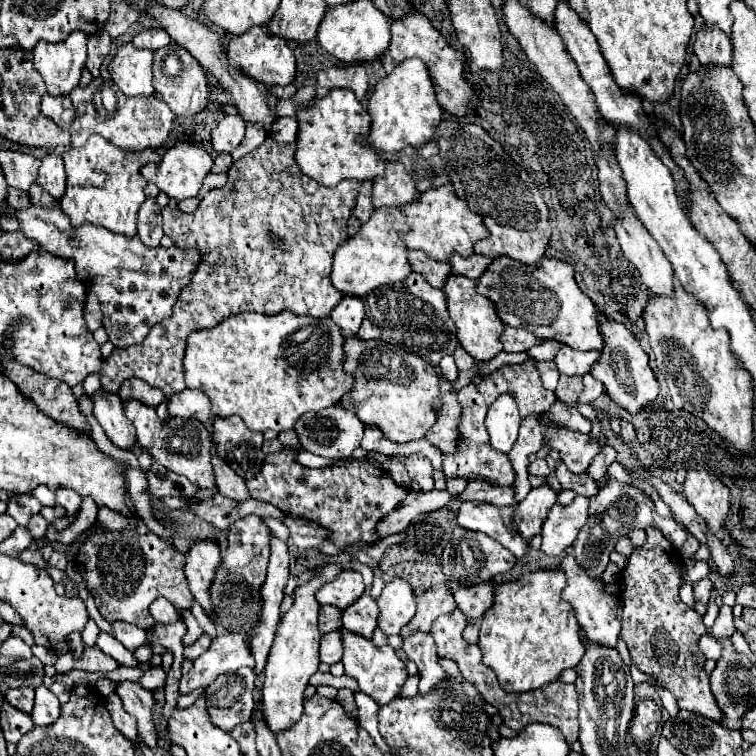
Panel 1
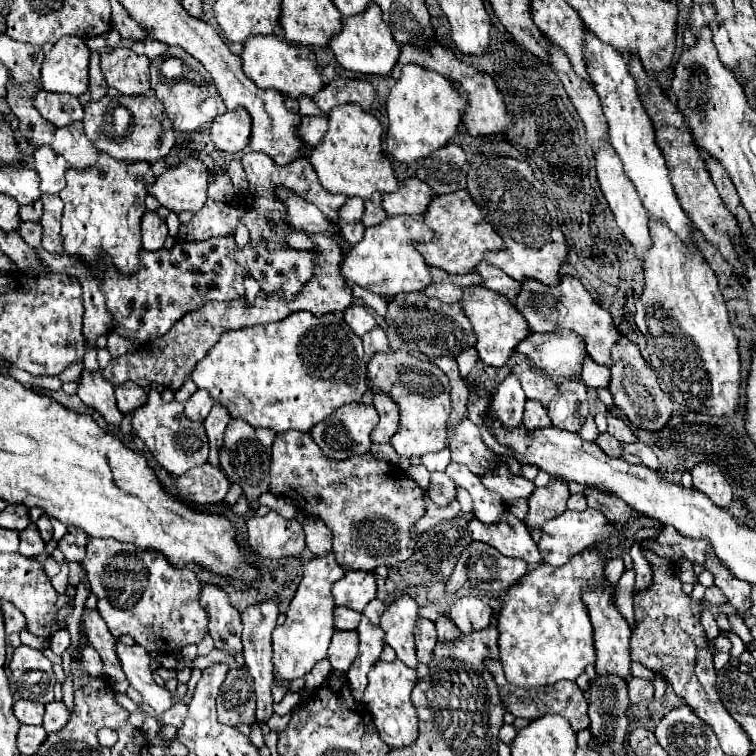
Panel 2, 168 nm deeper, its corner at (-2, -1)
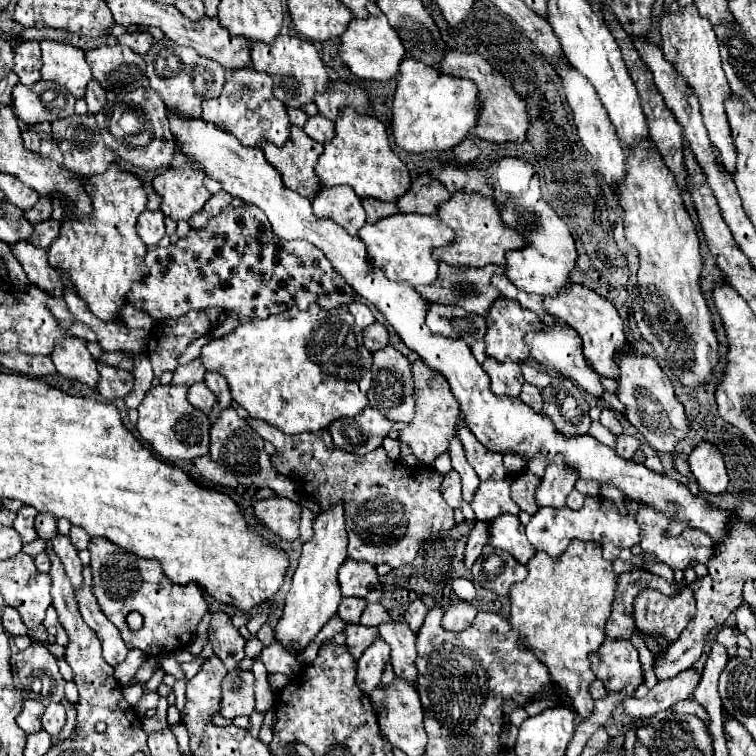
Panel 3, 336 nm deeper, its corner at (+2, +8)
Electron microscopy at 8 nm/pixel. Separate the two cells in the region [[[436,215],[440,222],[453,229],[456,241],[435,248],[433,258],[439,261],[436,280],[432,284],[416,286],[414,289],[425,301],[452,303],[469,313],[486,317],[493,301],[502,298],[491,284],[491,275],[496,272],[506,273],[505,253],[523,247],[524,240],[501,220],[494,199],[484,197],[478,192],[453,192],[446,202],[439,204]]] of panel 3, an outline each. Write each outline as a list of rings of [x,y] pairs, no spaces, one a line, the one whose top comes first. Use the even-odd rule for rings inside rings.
[[[463,190],[453,192],[446,202],[439,204],[436,215],[440,222],[453,229],[456,241],[447,246],[435,248],[433,258],[451,266],[479,268],[488,265],[504,265],[505,253],[524,245],[524,240],[501,220],[494,199],[484,197],[478,192]]]
[[[439,261],[438,276],[432,284],[420,285],[414,287],[415,291],[425,298],[425,301],[436,303],[452,303],[461,306],[467,312],[479,314],[486,317],[488,310],[496,300],[502,298],[495,286],[491,284],[491,275],[506,273],[506,265],[488,265],[479,268],[467,266],[451,266],[450,264]]]

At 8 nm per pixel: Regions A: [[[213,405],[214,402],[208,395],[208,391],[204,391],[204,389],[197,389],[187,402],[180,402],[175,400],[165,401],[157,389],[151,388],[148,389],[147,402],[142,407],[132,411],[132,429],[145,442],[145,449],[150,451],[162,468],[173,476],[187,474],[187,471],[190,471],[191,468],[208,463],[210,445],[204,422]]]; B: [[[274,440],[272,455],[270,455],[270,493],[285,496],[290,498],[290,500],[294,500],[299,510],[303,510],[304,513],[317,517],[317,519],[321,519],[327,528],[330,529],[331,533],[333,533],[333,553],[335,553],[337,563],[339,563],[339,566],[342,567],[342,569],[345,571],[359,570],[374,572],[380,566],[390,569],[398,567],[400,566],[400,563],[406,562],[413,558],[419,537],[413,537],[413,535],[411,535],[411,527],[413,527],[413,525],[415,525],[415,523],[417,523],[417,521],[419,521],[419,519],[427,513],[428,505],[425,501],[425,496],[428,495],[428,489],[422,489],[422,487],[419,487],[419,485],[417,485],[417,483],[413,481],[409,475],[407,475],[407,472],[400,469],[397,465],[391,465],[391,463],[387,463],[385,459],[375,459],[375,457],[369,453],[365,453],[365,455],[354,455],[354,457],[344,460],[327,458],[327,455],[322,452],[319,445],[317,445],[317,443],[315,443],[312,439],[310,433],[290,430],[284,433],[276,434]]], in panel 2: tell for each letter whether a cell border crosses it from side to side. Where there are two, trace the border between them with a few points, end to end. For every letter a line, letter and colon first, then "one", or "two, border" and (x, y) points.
A: two, border (184, 402), (183, 413), (192, 420), (203, 422)
B: one

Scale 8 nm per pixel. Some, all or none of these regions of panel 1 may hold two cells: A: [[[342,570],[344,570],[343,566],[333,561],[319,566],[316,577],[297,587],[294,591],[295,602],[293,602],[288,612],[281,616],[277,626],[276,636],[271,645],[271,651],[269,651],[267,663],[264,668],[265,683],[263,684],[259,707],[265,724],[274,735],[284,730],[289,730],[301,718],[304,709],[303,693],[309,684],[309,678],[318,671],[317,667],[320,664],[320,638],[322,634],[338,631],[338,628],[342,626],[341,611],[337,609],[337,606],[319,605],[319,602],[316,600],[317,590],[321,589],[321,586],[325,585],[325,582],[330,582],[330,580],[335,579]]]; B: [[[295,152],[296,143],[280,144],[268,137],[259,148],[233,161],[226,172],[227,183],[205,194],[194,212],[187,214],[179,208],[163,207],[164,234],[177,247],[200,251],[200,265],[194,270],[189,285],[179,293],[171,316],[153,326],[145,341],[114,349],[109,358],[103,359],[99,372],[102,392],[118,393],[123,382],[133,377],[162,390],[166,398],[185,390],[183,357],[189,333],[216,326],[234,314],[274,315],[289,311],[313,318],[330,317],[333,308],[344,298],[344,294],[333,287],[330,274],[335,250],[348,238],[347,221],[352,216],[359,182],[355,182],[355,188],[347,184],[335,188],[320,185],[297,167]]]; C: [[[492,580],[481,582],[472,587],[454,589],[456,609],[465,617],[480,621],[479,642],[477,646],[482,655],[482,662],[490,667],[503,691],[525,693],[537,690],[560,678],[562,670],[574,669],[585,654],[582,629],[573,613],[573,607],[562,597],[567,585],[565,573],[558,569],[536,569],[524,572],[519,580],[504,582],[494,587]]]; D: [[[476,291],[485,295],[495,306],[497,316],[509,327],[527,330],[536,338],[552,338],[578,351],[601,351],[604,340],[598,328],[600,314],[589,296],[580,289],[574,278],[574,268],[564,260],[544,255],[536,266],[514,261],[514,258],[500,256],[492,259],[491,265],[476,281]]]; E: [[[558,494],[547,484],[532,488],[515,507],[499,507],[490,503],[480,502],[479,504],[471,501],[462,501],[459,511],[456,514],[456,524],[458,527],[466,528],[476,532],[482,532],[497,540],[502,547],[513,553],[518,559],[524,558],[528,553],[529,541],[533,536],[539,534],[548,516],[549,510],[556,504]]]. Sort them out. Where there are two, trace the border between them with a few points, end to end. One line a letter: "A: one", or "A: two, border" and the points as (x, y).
A: two, border (320, 605), (317, 613), (317, 629), (321, 634)
B: one
C: two, border (494, 587), (492, 603), (483, 613), (480, 620)
D: one
E: two, border (514, 507), (512, 525), (528, 541)

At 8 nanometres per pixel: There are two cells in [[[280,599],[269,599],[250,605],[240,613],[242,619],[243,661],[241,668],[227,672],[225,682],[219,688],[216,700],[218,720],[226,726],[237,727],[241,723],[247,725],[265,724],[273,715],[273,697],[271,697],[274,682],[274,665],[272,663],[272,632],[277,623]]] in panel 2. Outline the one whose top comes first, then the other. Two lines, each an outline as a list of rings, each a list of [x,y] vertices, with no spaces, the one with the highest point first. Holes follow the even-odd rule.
[[[269,599],[261,603],[250,605],[240,613],[242,619],[242,645],[243,661],[248,674],[251,674],[256,696],[256,724],[265,724],[273,715],[273,697],[271,697],[272,684],[274,682],[274,665],[272,663],[272,632],[277,623],[280,599]]]
[[[244,665],[227,672],[216,700],[218,720],[226,726],[256,724],[256,696],[251,674]]]

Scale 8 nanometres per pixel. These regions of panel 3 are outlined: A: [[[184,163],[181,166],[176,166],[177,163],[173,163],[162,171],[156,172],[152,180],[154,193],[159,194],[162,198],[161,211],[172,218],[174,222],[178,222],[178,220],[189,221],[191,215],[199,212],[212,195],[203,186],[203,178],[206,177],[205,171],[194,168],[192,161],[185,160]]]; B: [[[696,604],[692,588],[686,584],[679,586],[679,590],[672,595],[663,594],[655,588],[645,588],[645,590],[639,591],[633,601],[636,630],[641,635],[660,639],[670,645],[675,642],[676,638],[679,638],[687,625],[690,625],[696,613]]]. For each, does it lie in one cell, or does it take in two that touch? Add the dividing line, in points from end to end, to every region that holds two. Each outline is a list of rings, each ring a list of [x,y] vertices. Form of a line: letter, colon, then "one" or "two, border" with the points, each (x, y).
A: one
B: one

